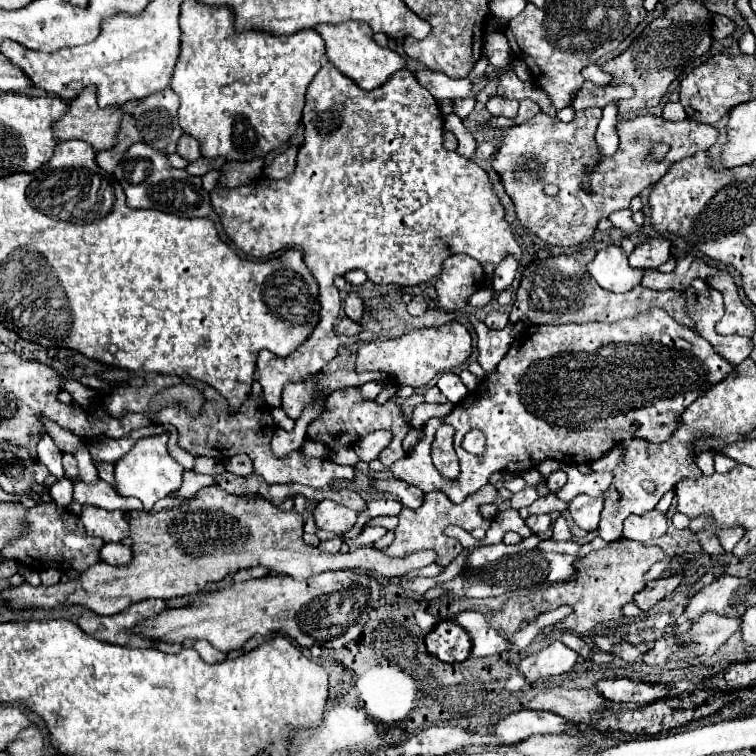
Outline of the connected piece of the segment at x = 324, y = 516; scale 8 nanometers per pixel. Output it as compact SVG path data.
M322 500L318 502L316 510L314 510L314 520L316 526L328 532L336 532L336 534L344 534L348 532L354 524L356 524L358 514L350 508L346 508L344 504L338 504L334 500Z

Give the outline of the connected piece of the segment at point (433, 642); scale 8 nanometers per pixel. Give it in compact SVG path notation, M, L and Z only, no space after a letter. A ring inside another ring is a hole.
M446 618L426 636L426 648L442 662L464 662L472 652L472 642L466 630Z

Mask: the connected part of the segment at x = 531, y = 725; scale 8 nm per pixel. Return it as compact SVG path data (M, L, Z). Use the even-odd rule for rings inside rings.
M522 710L494 722L494 736L504 746L518 744L532 734L564 734L564 732L572 734L574 724L562 720L562 716L554 716L552 712Z

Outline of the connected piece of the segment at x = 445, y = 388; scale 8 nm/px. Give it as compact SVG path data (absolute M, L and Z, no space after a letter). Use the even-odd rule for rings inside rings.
M444 372L444 374L440 374L436 386L440 388L440 392L442 392L452 404L458 404L458 402L468 394L468 388L462 384L460 376L454 374L454 372Z

